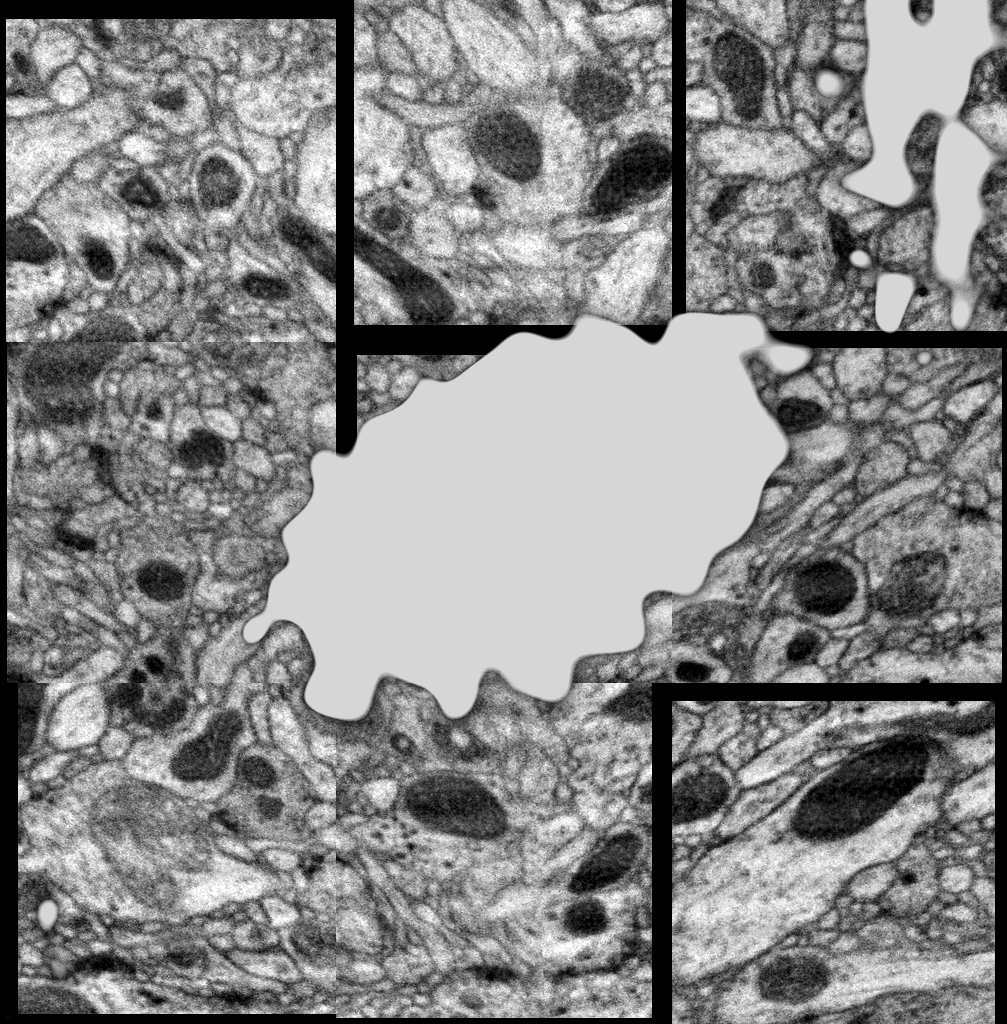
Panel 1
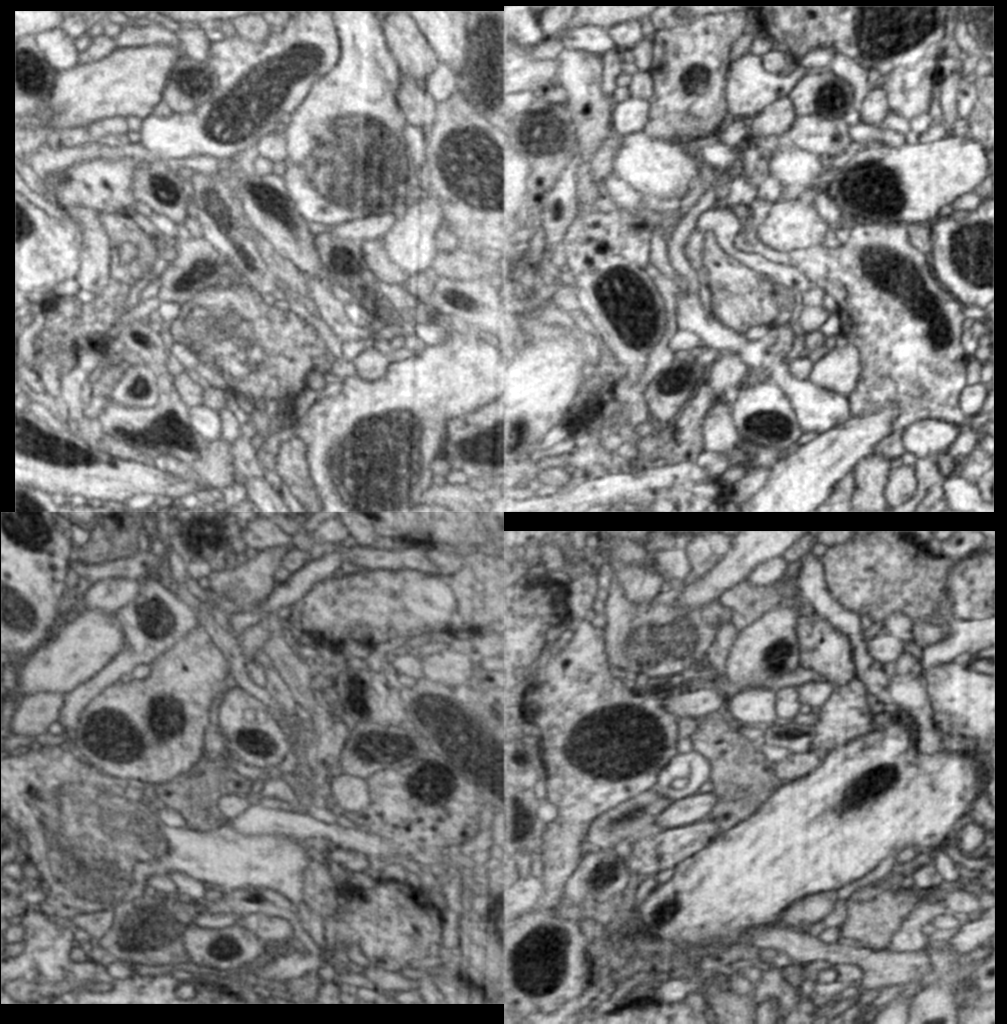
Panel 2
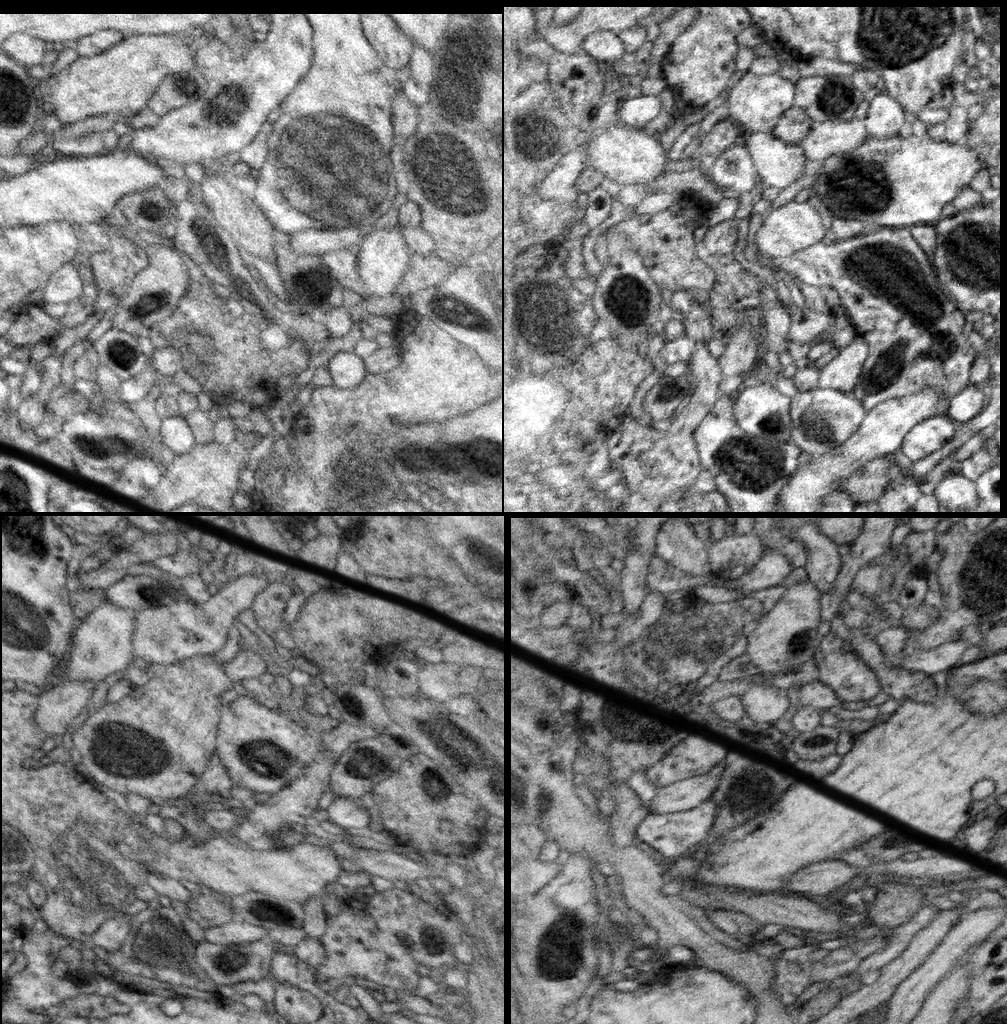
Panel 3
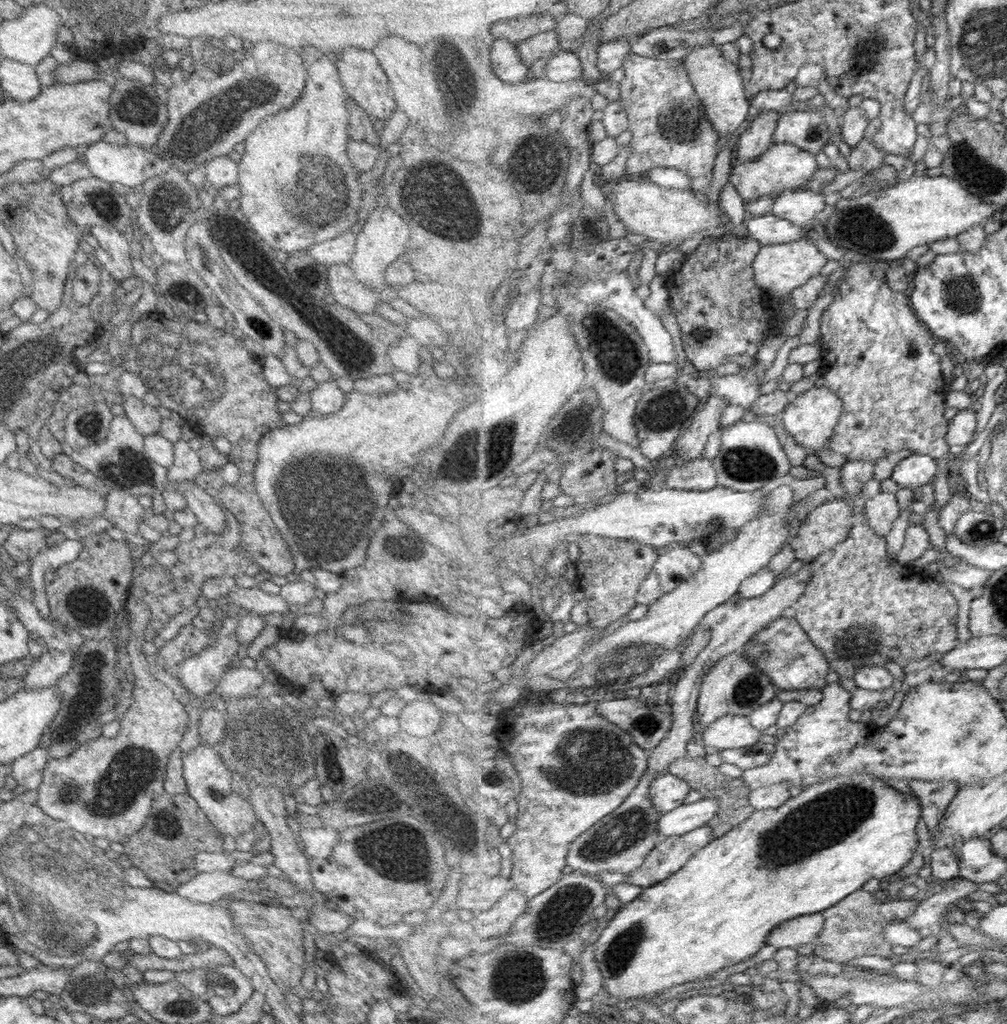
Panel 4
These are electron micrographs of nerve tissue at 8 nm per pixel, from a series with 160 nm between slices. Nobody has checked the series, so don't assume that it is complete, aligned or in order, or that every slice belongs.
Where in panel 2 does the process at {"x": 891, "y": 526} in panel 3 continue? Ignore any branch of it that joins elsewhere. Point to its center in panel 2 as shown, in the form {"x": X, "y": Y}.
{"x": 872, "y": 474}

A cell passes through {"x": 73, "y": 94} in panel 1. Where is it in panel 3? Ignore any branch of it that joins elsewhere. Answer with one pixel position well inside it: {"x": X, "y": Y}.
{"x": 26, "y": 50}

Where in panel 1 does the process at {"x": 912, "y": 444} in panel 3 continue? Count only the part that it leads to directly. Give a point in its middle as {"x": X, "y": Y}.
{"x": 966, "y": 406}

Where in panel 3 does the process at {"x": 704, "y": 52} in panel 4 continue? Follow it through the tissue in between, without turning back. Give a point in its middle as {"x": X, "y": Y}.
{"x": 757, "y": 103}

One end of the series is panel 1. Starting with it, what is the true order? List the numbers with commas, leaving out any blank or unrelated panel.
1, 4, 2, 3

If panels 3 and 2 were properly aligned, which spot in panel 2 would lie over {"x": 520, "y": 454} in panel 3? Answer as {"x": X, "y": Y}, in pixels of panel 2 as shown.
{"x": 519, "y": 443}

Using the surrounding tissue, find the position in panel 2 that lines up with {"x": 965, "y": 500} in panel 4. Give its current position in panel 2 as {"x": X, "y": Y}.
{"x": 988, "y": 465}

